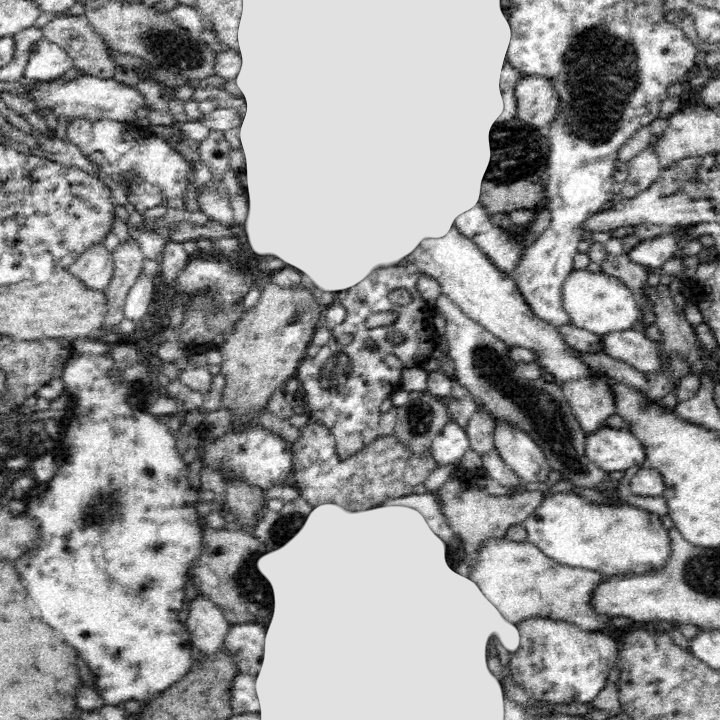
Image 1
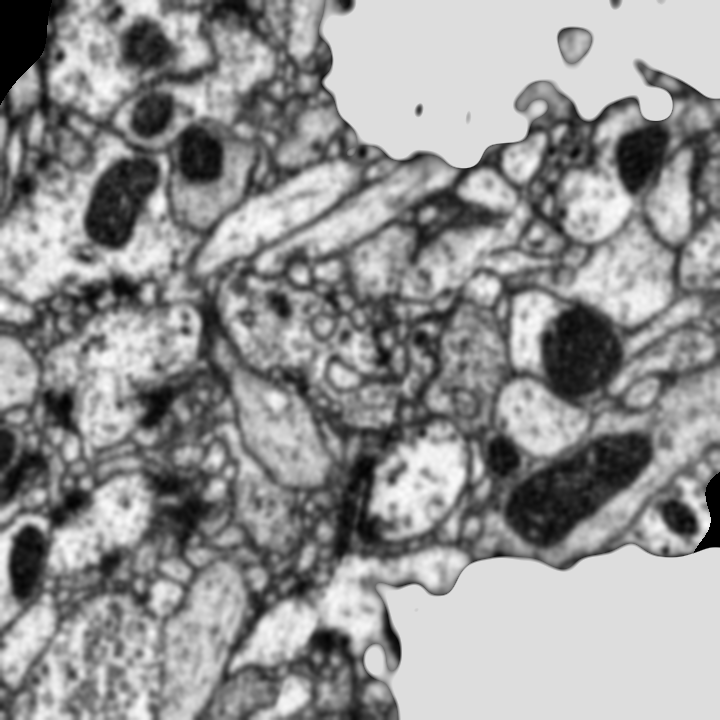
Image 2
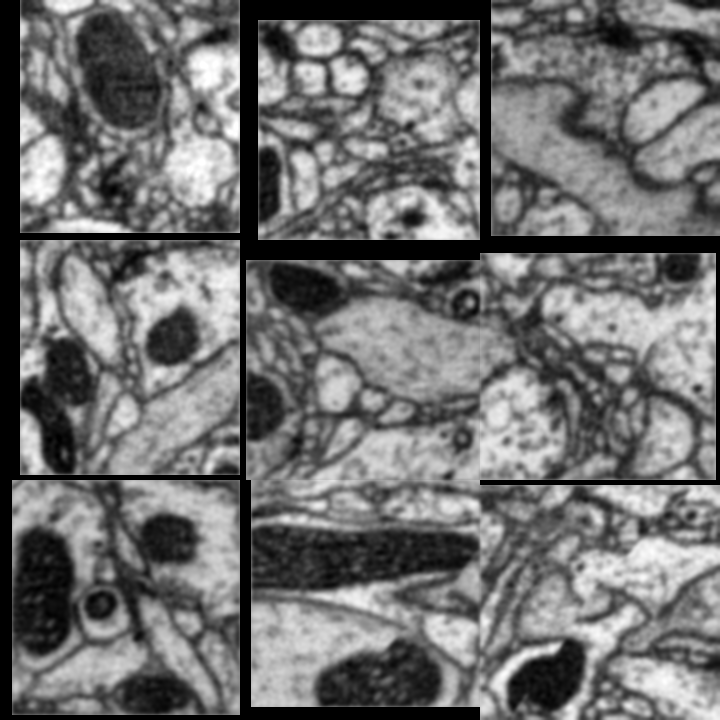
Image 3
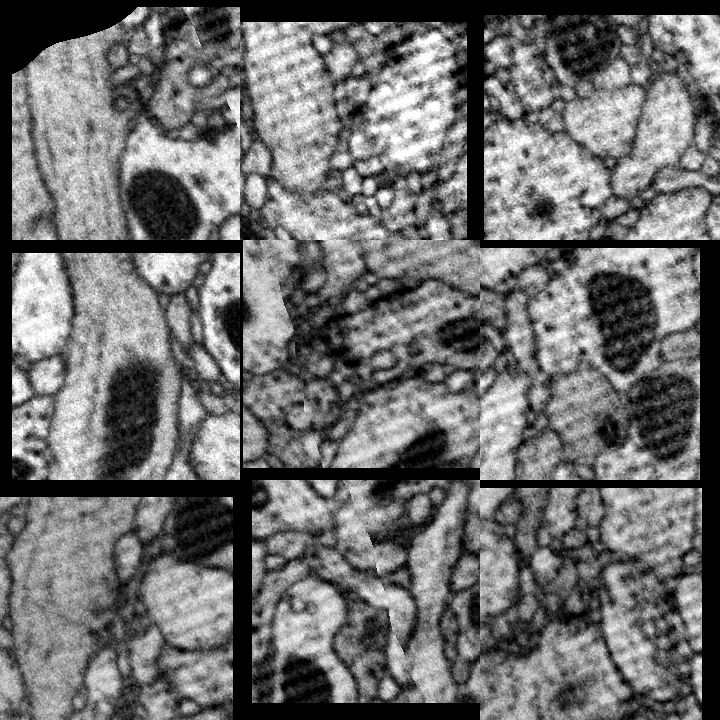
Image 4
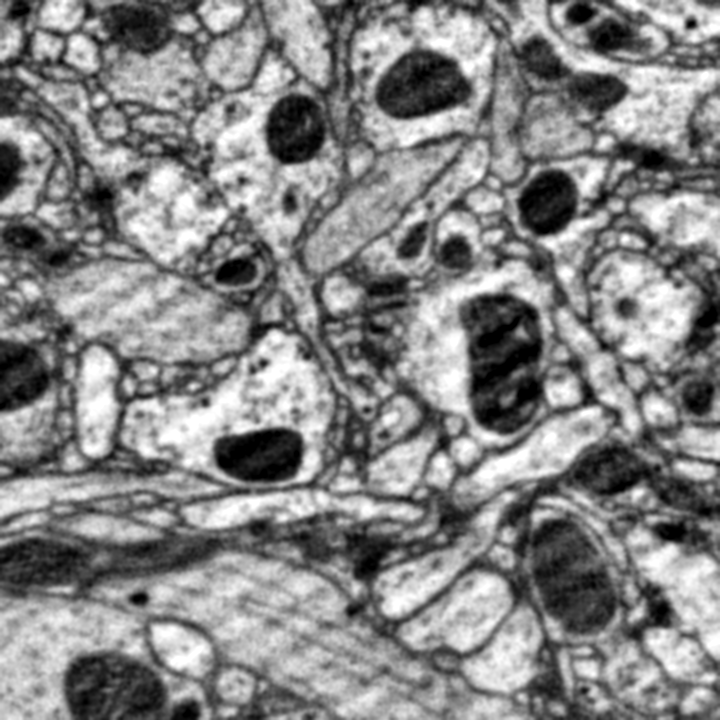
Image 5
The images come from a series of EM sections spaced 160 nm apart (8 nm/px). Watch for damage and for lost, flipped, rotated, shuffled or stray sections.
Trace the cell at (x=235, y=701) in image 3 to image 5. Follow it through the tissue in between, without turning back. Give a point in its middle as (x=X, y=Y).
(x=660, y=414)

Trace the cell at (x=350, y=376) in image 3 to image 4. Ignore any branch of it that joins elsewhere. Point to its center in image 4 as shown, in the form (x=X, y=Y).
(x=172, y=195)

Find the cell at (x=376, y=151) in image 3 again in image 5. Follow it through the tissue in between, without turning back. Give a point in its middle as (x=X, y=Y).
(x=155, y=124)

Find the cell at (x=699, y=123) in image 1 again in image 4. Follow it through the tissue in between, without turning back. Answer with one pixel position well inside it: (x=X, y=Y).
(x=695, y=598)

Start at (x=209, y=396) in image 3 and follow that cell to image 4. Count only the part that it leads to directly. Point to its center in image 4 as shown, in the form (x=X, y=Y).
(x=403, y=246)

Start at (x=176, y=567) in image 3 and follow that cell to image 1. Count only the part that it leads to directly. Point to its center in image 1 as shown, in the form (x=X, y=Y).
(x=598, y=303)

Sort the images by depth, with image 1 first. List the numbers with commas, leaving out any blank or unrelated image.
1, 2, 4, 5, 3

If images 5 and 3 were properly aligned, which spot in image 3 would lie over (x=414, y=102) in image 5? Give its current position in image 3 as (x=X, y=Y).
(x=186, y=346)

